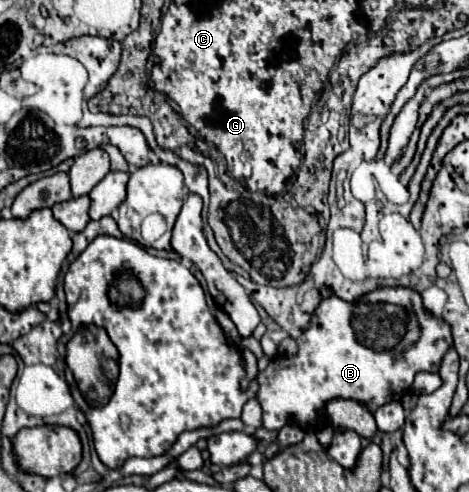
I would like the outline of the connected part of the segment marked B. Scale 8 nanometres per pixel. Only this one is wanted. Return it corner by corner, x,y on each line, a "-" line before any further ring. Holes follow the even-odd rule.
378,287
368,295
348,303
336,295
326,297
314,311
310,327
298,337
298,351
294,355
276,357
270,365
258,373
258,401
262,405
262,419
266,429
282,429
288,423
294,423
302,429
316,431
328,423
328,415
324,405
336,397
348,397
352,401
360,401
360,405
368,405
372,413
394,401
394,397
402,397
410,391
416,373
438,373
440,361
444,353
452,347
452,327
442,319
428,313
422,305
422,297
418,291
410,287
-
410,305
418,305
418,323
420,323
420,339
404,347
406,335
410,335

